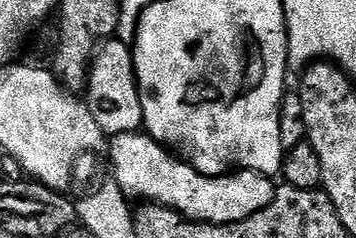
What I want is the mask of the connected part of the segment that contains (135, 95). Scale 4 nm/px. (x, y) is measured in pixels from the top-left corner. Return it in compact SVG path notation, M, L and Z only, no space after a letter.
M113 37L105 39L96 49L92 56L92 67L88 70L88 85L86 88L86 102L94 121L104 130L105 136L121 135L131 131L140 131L144 126L142 117L142 101L140 91L136 87L136 70L132 60L132 47L123 44L122 41Z

